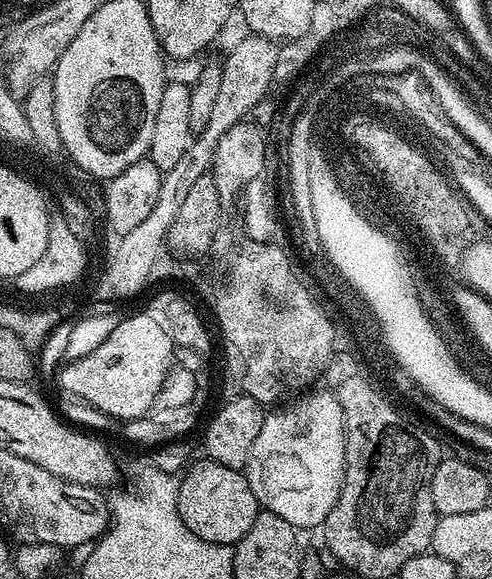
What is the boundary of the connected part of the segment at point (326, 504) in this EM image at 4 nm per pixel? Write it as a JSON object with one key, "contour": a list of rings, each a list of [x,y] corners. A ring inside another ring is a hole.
{"contour":[[[329,391],[314,392],[303,392],[287,400],[281,407],[271,408],[267,412],[260,427],[260,435],[256,435],[256,443],[252,443],[252,455],[248,455],[244,470],[252,487],[252,495],[256,495],[259,506],[265,512],[280,515],[280,519],[288,519],[288,523],[292,523],[299,531],[317,530],[325,522],[326,514],[332,511],[340,495],[346,470],[346,428],[340,403]],[[282,453],[288,453],[290,459],[292,455],[306,455],[306,465],[310,465],[310,461],[316,461],[320,465],[320,475],[306,475],[310,483],[306,485],[306,491],[310,491],[310,507],[296,507],[296,499],[292,495],[284,495],[284,491],[278,489],[276,459]]]}

